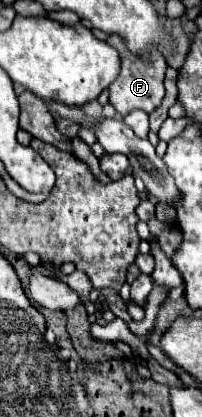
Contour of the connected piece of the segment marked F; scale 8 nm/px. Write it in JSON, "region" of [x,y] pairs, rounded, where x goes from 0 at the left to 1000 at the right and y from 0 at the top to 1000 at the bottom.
{"region":[[[545,84],[525,94],[525,103],[554,108],[594,127],[594,146],[604,146],[604,165],[594,165],[584,189],[535,209],[545,247],[564,252],[564,261],[594,276],[634,276],[663,261],[703,261],[723,271],[752,271],[812,237],[812,204],[802,204],[802,194],[812,194],[822,146],[802,141],[802,132],[762,132],[752,156],[723,161],[693,141],[663,141],[663,132],[644,132],[644,122],[624,122],[624,113],[614,113],[614,103],[604,103],[604,94],[584,84]]]}

